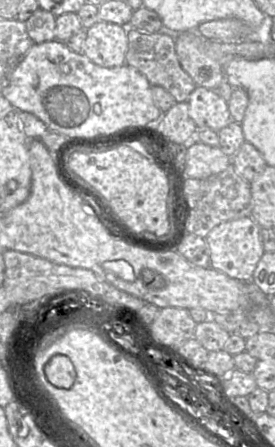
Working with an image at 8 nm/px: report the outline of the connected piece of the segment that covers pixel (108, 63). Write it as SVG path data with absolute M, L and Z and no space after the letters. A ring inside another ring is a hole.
M98 21L86 29L82 54L93 63L106 68L126 64L128 28Z

